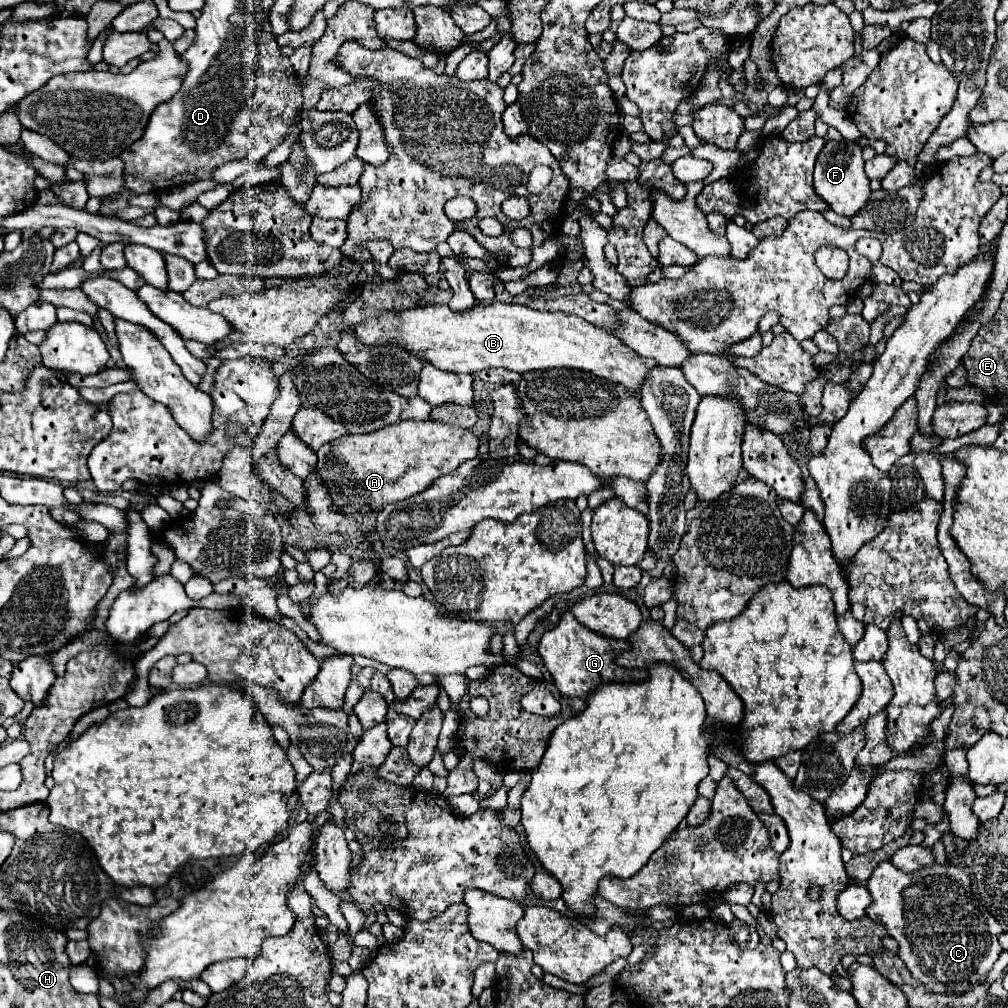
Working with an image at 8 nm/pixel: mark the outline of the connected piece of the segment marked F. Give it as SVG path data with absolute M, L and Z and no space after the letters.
M829 141L823 151L817 157L815 163L815 181L813 181L815 193L837 213L843 217L855 217L861 207L869 199L869 179L863 173L863 157L861 147L855 141Z

